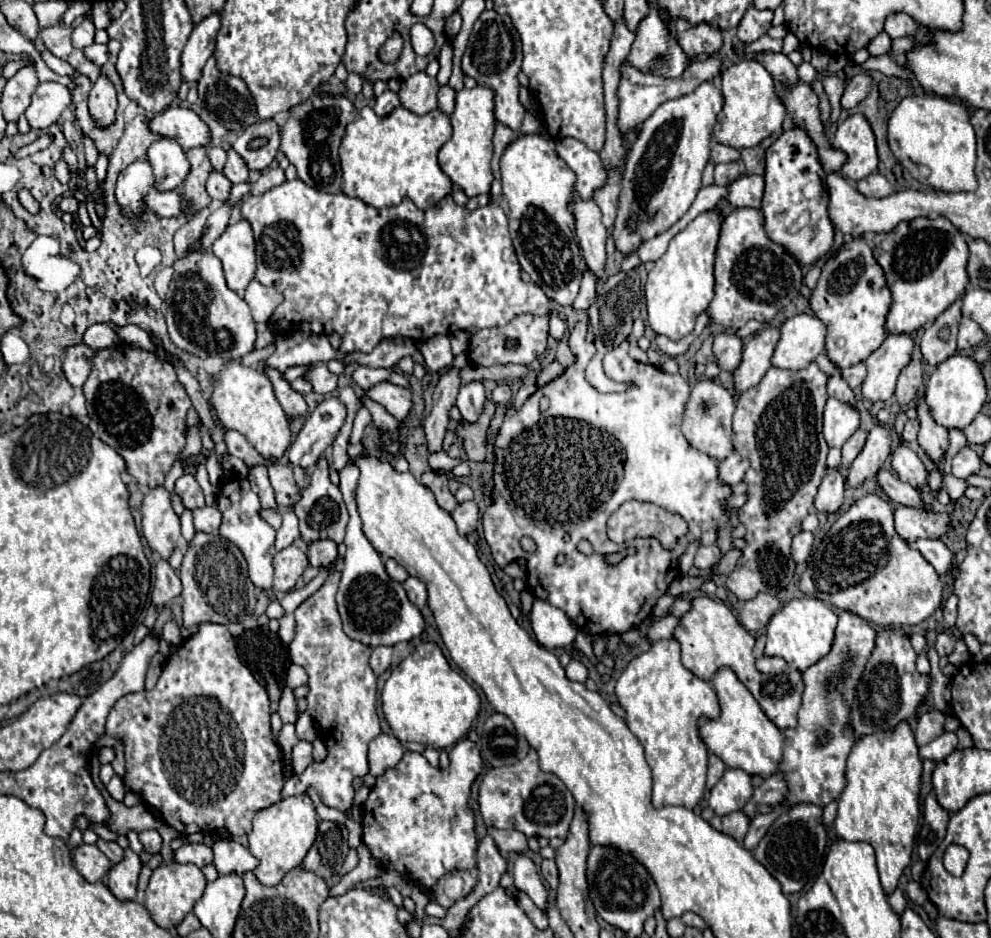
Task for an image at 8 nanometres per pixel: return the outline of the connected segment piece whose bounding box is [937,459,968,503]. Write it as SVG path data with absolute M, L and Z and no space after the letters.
M945 459L943 461L939 461L939 471L943 476L944 484L947 488L948 494L950 496L951 502L955 503L959 498L964 495L965 489L967 488L968 484L964 479L958 479L953 475L947 475L944 473Z

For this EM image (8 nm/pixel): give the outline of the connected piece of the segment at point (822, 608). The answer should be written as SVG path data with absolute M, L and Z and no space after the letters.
M811 597L793 599L771 617L767 625L765 655L783 657L793 669L803 671L829 653L831 641L835 637L835 625L837 625L837 613L833 607Z

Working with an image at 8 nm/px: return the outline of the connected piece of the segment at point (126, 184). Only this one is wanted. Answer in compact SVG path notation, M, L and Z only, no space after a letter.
M135 161L125 171L119 173L115 195L129 217L145 211L143 197L153 191L153 185L151 185L153 179L155 177L147 161Z

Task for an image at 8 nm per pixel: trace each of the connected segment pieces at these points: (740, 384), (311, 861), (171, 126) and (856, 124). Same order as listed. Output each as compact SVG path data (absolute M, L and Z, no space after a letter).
M773 327L757 333L743 347L741 363L733 371L733 383L737 395L755 387L761 381L763 373L767 373L767 369L771 367L771 353L775 351L777 341L779 341L779 329Z
M321 821L317 839L305 855L301 869L315 873L321 879L329 879L337 875L347 857L347 827L335 821Z
M171 103L165 111L159 115L153 115L149 119L149 129L161 137L177 141L185 151L191 147L209 147L209 127L199 119L197 113L191 109L179 107L177 103Z
M857 113L849 115L835 131L831 141L833 149L841 149L847 155L847 163L841 167L841 175L849 181L861 181L877 169L877 149L875 137L867 119Z

